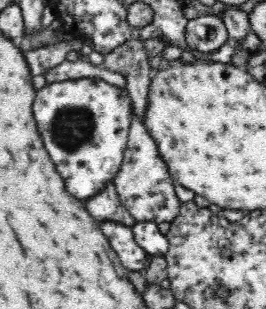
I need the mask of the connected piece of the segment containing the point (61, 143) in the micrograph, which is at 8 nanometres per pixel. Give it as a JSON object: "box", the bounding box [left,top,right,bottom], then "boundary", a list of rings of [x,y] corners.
{"box":[32,77,129,204],"boundary":[[[92,77],[47,83],[35,92],[32,108],[44,146],[64,178],[66,192],[85,204],[113,184],[121,171],[129,139],[128,91]]]}

